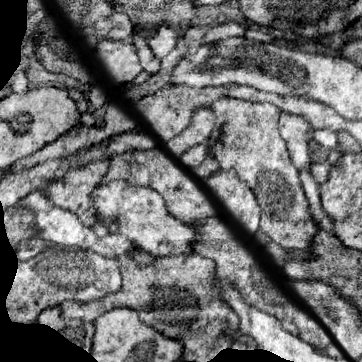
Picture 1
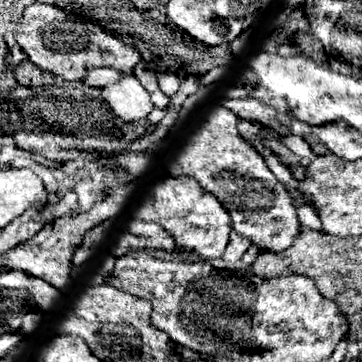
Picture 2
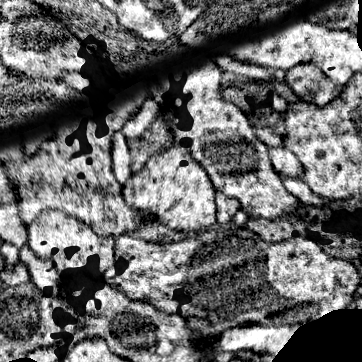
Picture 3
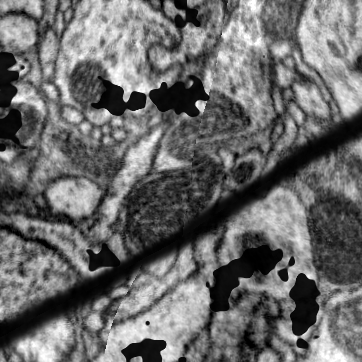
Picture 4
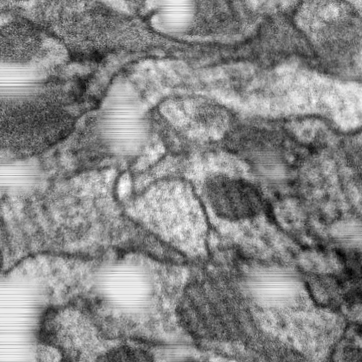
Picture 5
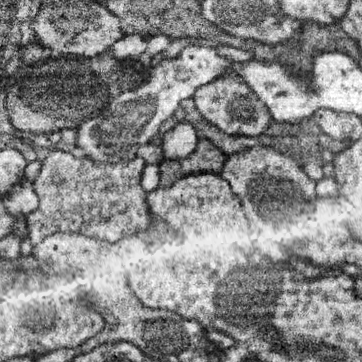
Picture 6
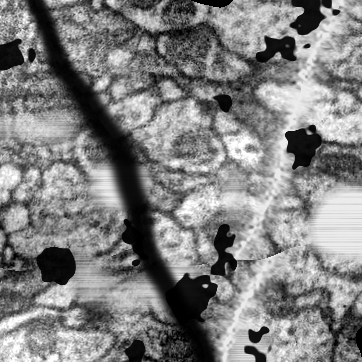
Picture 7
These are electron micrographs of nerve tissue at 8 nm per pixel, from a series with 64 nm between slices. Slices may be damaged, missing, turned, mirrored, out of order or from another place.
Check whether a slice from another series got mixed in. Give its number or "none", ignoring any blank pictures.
4

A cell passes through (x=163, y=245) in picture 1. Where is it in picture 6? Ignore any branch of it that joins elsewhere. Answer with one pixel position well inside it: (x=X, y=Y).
(x=73, y=254)

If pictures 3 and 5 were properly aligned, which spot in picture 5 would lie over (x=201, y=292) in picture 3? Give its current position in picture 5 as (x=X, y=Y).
(x=193, y=319)

